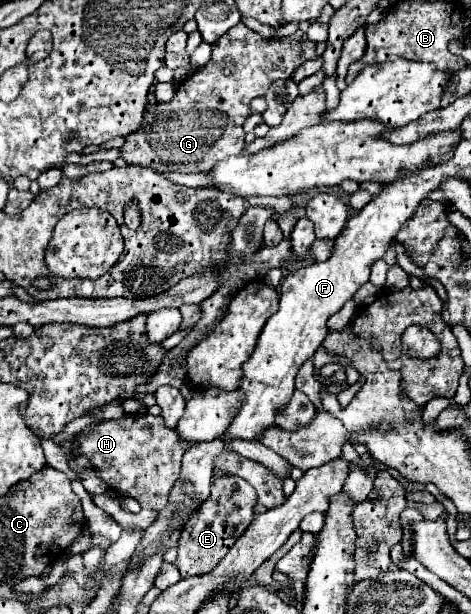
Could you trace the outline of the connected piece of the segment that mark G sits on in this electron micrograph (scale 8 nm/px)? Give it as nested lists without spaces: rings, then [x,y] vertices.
[[[244,24],[230,28],[230,32],[226,32],[218,44],[212,44],[212,60],[178,84],[172,102],[148,106],[142,128],[126,138],[126,144],[122,146],[122,158],[128,164],[150,166],[152,170],[160,172],[208,172],[218,160],[244,150],[242,124],[250,116],[250,100],[264,96],[274,80],[290,78],[300,64],[312,58],[316,58],[316,44],[300,29],[290,36],[264,40]]]

